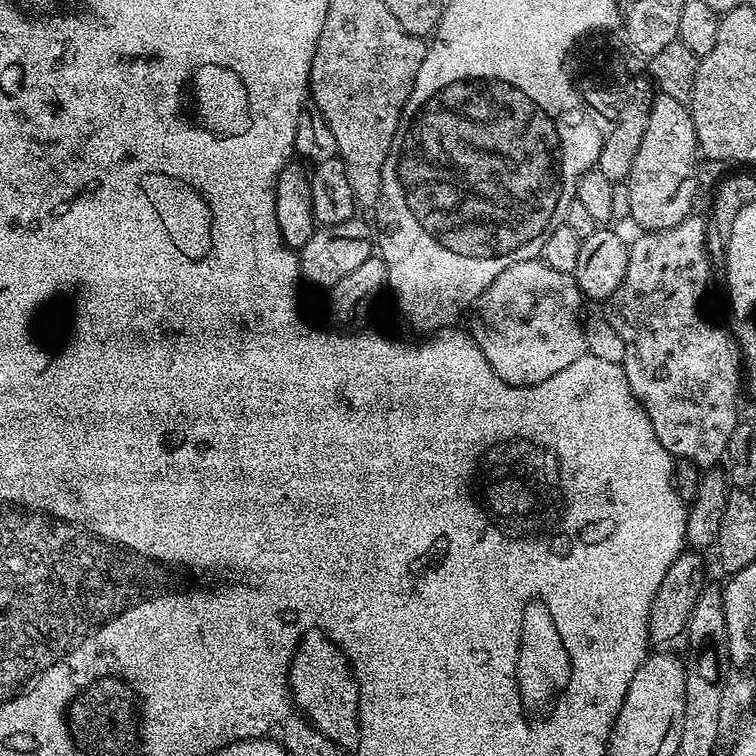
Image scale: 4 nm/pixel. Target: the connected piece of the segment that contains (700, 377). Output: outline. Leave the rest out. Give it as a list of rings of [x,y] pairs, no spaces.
[[[693,214],[673,228],[641,231],[639,235],[636,241],[631,241],[626,278],[622,278],[622,286],[618,286],[614,297],[614,320],[626,342],[626,358],[622,365],[626,382],[640,403],[643,415],[647,416],[648,424],[654,426],[656,440],[662,442],[667,455],[677,461],[689,460],[700,470],[715,469],[725,459],[730,434],[734,434],[742,420],[742,361],[733,333],[707,320],[700,309],[710,273],[708,226],[703,215]]]

